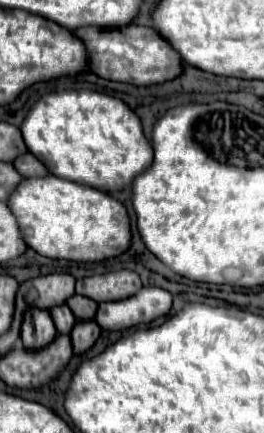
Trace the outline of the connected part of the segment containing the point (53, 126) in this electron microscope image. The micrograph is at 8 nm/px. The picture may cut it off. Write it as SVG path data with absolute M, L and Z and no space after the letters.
M100 92L46 94L30 108L20 130L28 150L52 174L102 192L130 188L134 176L150 168L150 160L154 158L140 118L122 100Z

